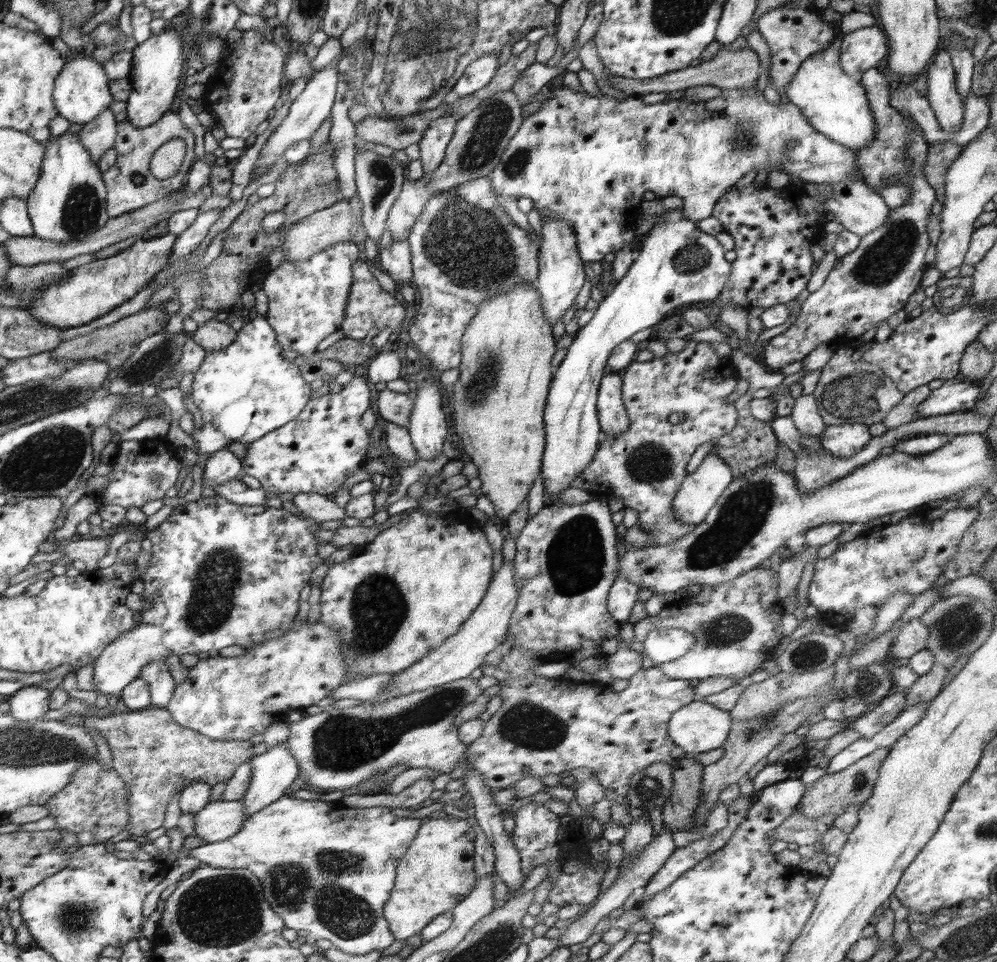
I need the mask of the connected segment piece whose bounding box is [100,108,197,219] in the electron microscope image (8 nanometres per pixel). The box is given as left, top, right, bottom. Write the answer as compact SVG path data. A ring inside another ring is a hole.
M182 108L173 109L167 112L162 119L158 119L153 125L146 127L136 127L130 119L126 118L117 122L117 137L115 138L114 149L118 153L116 163L108 170L102 172L104 185L107 188L107 216L111 219L117 218L129 211L138 210L173 194L177 194L184 187L184 178L196 161L194 153L195 138L182 121ZM180 139L186 144L185 157L181 169L172 178L158 180L149 169L152 156L162 144L170 140Z

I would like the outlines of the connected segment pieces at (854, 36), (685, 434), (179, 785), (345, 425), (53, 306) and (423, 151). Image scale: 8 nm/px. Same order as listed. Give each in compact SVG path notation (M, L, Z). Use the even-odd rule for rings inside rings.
M875 25L843 34L840 37L843 42L839 60L844 70L860 81L868 69L890 54L886 35Z
M689 340L682 352L676 354L668 352L664 357L654 356L650 361L632 361L621 372L623 404L626 406L631 426L628 431L618 435L606 435L592 463L579 474L570 487L588 491L594 499L604 499L610 495L622 498L624 508L636 510L638 526L654 538L656 545L672 544L676 539L694 531L695 525L676 519L672 504L683 481L687 479L686 466L696 448L704 442L728 434L739 420L734 400L732 404L726 402L726 396L732 399L730 394L738 386L736 368L732 363L730 356L719 356L710 342L696 342L696 340ZM676 412L680 412L686 418L680 424L672 423L670 420Z
M150 707L140 711L125 711L121 714L108 715L103 712L99 717L88 716L84 718L84 726L94 727L100 731L108 746L112 750L112 767L126 783L126 789L132 788L132 824L126 827L136 839L146 839L147 833L162 827L165 821L165 812L168 802L174 794L184 791L190 784L206 782L214 786L218 782L227 783L238 766L249 762L253 756L253 744L248 740L211 740L203 733L185 728L174 720L167 709Z
M361 369L340 393L313 396L303 412L290 423L247 444L242 473L260 481L261 488L268 492L294 495L334 493L364 460L368 432L360 426L360 418L368 408L370 388Z
M170 233L150 240L136 240L130 248L122 250L116 256L104 260L95 259L90 264L71 270L62 283L55 283L37 291L24 309L38 321L56 328L68 329L90 324L92 320L108 314L110 310L134 298L141 288L153 282L169 264L176 242L177 237Z
M448 114L432 120L430 128L424 132L418 141L420 148L420 162L424 166L424 173L434 172L442 160L444 160L445 150L450 142L458 122L456 116Z

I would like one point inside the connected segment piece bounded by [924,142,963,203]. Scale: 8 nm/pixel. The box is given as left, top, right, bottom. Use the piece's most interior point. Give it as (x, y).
(942, 155)

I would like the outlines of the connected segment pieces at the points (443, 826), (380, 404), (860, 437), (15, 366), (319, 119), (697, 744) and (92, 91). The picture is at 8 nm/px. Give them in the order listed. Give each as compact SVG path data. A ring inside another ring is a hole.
M454 811L450 812L447 818L432 818L424 822L414 838L406 854L400 859L398 872L395 879L395 888L391 892L391 898L384 908L384 916L387 917L388 924L391 925L395 939L404 940L420 931L432 922L438 915L452 911L456 904L471 894L476 884L476 872L474 872L474 844L477 832L474 828L460 818L454 818Z
M387 388L378 393L376 400L378 414L384 420L389 420L406 428L410 424L412 405L414 405L413 394L398 393Z
M862 423L828 425L820 435L820 445L836 457L854 456L872 440L868 427Z
M51 352L8 363L3 370L3 382L7 386L24 384L26 381L44 381L50 377L58 377L70 367L84 363L86 360L54 360Z
M327 66L316 71L316 73L307 80L307 83L305 84L306 88L292 102L289 113L270 135L260 151L260 156L258 156L258 160L254 163L250 178L256 177L258 173L268 171L270 165L272 165L278 157L284 155L284 151L288 146L298 141L311 139L316 130L322 126L322 122L327 118L331 118L331 108L337 94L337 84L338 71L332 66Z
M695 701L680 708L667 725L668 737L684 750L685 754L699 754L720 748L726 743L731 729L731 712L716 708L707 701Z
M71 55L55 82L54 99L60 116L69 120L70 124L83 125L98 118L114 102L110 82L104 64L96 61L92 55Z

